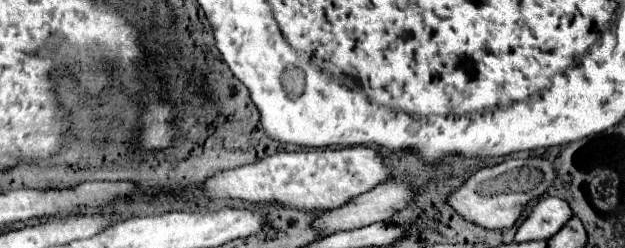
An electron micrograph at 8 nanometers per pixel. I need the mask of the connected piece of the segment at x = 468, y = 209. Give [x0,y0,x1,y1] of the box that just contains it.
[446,157,558,229]

